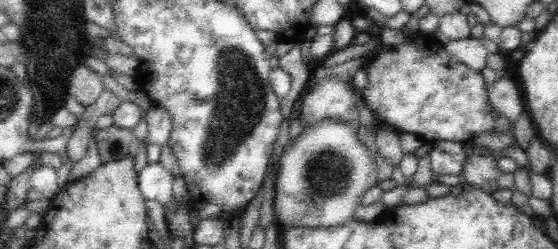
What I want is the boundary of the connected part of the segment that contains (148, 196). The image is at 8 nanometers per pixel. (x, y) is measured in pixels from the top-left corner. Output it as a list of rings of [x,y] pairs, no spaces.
[[[148,163],[137,174],[137,185],[146,200],[156,200],[164,205],[173,200],[172,173],[162,163]]]

